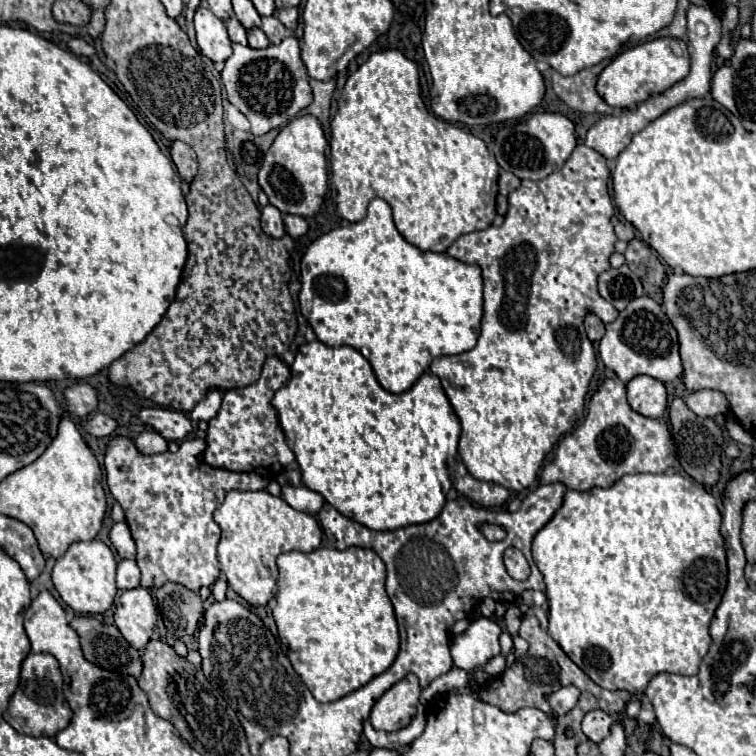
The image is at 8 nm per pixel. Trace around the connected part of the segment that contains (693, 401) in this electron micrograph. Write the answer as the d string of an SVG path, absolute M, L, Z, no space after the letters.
M701 389L701 391L689 393L685 403L699 417L715 417L721 413L725 415L729 411L729 405L727 405L727 399L723 397L723 393L713 391L713 389Z

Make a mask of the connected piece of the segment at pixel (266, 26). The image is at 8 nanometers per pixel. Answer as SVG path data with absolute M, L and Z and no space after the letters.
M275 15L263 17L263 27L261 27L261 29L265 31L265 35L269 37L269 41L271 41L273 45L281 43L281 41L289 35L289 31L285 29L285 25L283 25Z

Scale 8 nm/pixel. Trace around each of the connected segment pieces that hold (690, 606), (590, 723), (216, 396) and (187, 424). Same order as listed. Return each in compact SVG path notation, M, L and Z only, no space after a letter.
M661 473L661 475L623 475L609 487L595 487L591 491L567 491L561 507L549 519L549 523L533 537L533 561L545 577L547 599L549 599L549 635L559 643L559 647L579 665L599 687L603 689L625 689L631 695L641 695L647 689L647 683L657 673L677 673L677 675L695 675L699 671L701 659L707 655L711 645L709 623L723 597L727 585L727 563L723 537L719 533L721 513L717 509L715 497L705 491L703 485L695 479L679 473Z
M601 709L589 711L589 713L583 717L583 733L585 733L591 741L595 741L595 743L603 741L603 739L609 735L611 725L613 725L613 717L611 717L609 713L601 711Z
M211 389L197 405L195 409L189 413L191 419L195 421L209 421L217 415L219 407L221 407L221 401L223 401L223 391L221 389Z
M147 407L139 411L139 419L151 425L167 441L183 441L191 433L191 421L185 413L161 407Z

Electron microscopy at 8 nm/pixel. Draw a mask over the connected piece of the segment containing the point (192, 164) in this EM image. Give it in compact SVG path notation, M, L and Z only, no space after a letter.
M173 141L171 159L173 159L181 179L185 179L189 183L195 177L195 173L197 173L197 155L191 149L191 145L187 145L183 141Z

